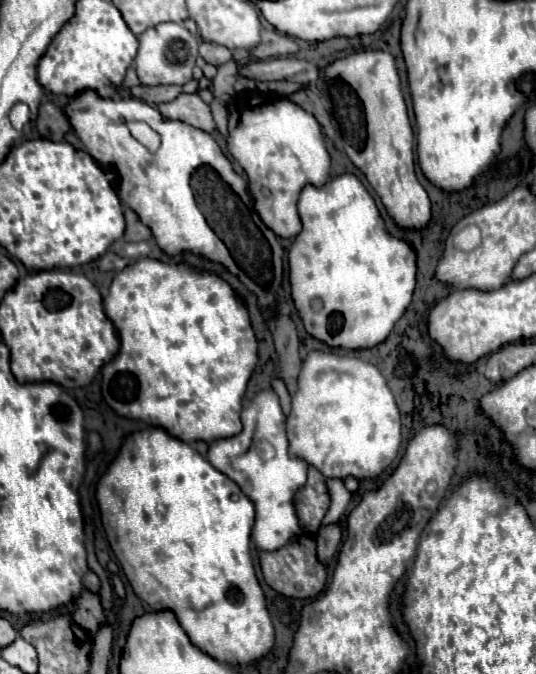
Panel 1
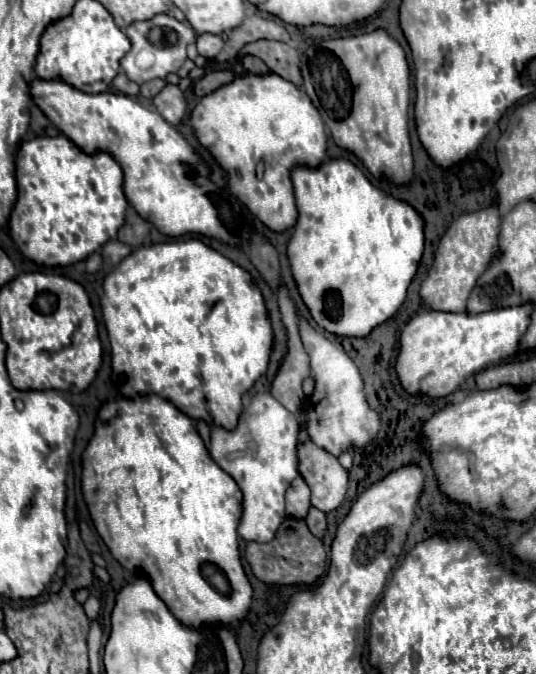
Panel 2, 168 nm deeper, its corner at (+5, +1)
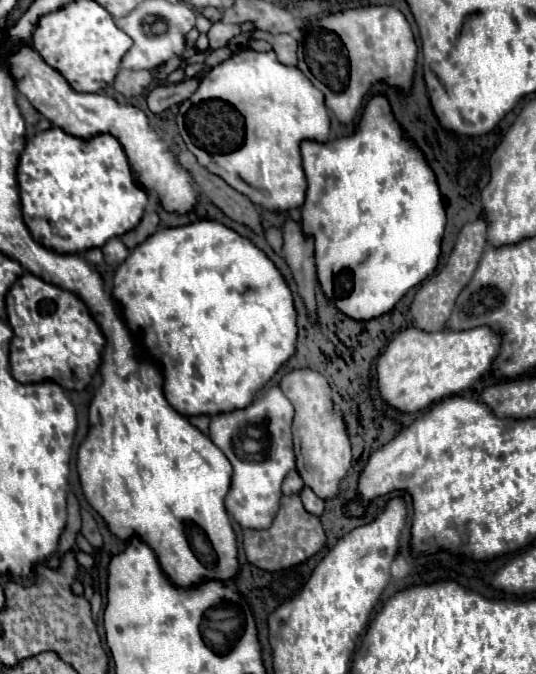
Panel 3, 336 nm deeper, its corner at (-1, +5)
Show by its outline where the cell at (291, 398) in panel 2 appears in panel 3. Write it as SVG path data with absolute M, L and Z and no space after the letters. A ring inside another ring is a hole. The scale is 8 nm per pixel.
M267 225L265 227L265 239L269 241L269 245L281 253L281 247L283 247L283 239L281 239L281 229L279 227L273 227L273 225Z

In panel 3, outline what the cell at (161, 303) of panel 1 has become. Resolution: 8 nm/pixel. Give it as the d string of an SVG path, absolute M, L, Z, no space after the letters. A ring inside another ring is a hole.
M201 219L201 221L195 221L195 223L183 225L183 227L167 227L167 229L155 231L151 237L147 237L143 243L139 243L115 273L113 299L119 303L119 307L123 311L123 317L127 321L127 327L139 339L143 349L147 349L149 355L155 361L161 357L163 375L165 375L165 383L163 383L165 397L171 403L171 407L177 409L185 417L191 417L191 415L217 415L217 413L229 413L229 411L235 411L235 409L245 409L247 405L251 405L255 393L295 353L295 345L297 345L297 311L295 311L295 303L293 303L293 293L291 293L289 285L285 283L279 267L265 255L265 251L261 251L247 237L239 235L231 227L227 227L219 221L213 221L213 219Z

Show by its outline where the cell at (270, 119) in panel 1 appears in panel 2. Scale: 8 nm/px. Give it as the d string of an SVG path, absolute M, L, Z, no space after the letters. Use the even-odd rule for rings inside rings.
M275 73L263 77L237 75L233 83L197 103L191 113L191 125L197 141L227 171L231 193L271 231L283 233L291 229L297 221L291 171L297 165L319 167L327 149L323 119L311 99L307 99L307 93ZM259 161L265 161L261 179L257 179Z

